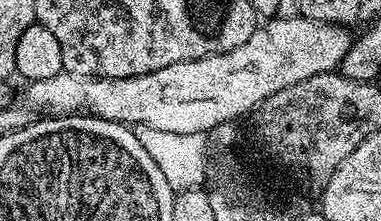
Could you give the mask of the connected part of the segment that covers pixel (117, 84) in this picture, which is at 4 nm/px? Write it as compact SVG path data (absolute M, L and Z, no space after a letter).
M276 16L257 25L250 40L238 44L238 48L230 48L230 52L170 64L170 68L158 68L158 72L114 79L83 78L65 72L50 76L50 80L28 82L27 105L33 111L44 110L40 112L56 116L84 111L133 127L208 134L223 122L235 123L239 114L251 115L257 106L274 96L274 92L282 92L282 88L290 88L290 84L310 80L310 76L333 73L353 41L353 31L343 26L315 22L303 16Z

